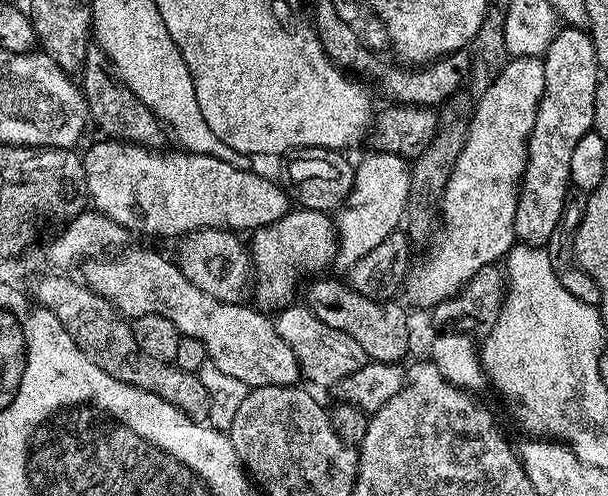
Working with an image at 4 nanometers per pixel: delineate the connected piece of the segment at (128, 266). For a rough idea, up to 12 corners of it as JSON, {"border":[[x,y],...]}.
{"border":[[96,259],[82,280],[125,318],[163,315],[250,387],[295,385],[275,320],[206,295],[175,260]]}

